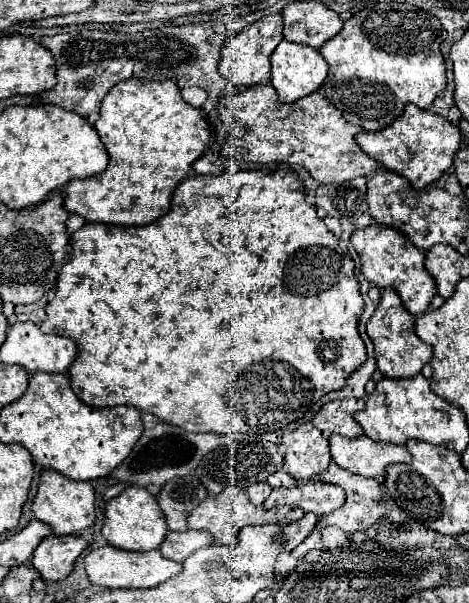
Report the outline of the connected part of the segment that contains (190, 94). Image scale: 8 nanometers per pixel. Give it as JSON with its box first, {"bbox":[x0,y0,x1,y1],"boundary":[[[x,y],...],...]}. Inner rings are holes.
{"bbox":[180,86,208,108],"boundary":[[[187,86],[180,90],[183,99],[196,108],[202,107],[208,99],[208,92],[198,86]]]}

